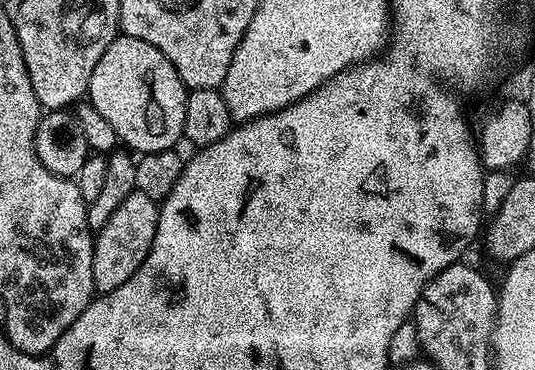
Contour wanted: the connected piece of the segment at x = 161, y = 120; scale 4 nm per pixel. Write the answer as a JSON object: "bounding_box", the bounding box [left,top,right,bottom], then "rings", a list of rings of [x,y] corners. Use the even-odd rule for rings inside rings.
{"bounding_box":[86,35,188,155],"rings":[[[119,35],[107,48],[105,55],[97,59],[97,67],[93,67],[93,75],[87,83],[86,96],[89,98],[90,105],[96,108],[102,118],[116,131],[118,140],[128,150],[142,155],[175,149],[178,146],[177,143],[181,141],[185,127],[185,103],[188,92],[187,86],[177,75],[173,63],[169,63],[169,59],[165,59],[165,55],[157,51],[157,47],[141,39]]]}

